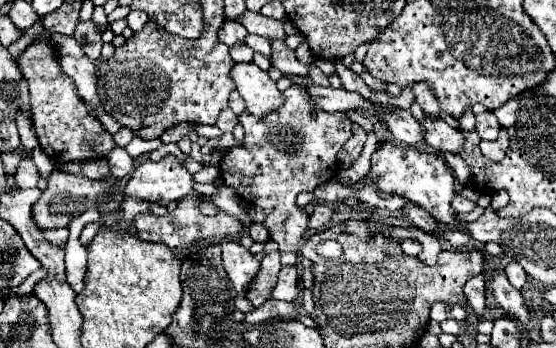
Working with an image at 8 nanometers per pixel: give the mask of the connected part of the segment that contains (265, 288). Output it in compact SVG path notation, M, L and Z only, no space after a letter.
M278 250L270 252L270 254L264 254L262 260L260 260L260 270L254 276L254 280L252 280L252 284L246 292L246 298L252 302L254 308L262 306L268 300L268 296L270 296L276 280L278 280L278 272L280 272Z

